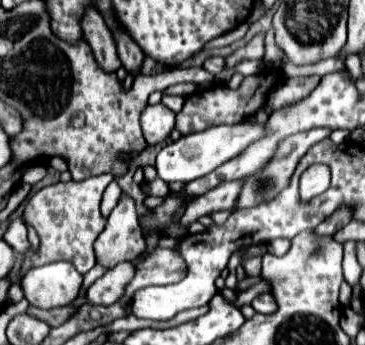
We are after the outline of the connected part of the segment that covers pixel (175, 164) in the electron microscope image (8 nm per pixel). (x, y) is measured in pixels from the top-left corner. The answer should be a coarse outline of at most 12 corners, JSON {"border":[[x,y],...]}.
{"border":[[263,122],[211,126],[157,156],[165,182],[191,182],[267,134]]}

